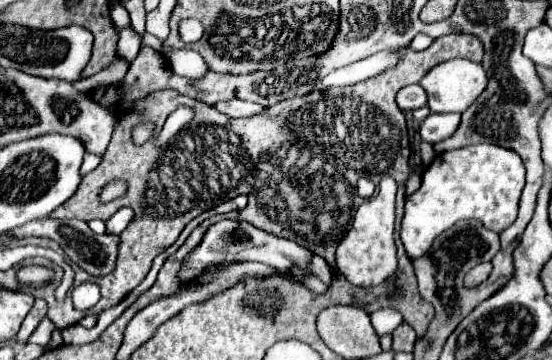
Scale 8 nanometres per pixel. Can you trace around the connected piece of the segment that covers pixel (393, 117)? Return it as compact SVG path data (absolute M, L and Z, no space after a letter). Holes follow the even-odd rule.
M451 34L433 40L433 44L423 52L401 48L401 56L403 60L395 68L365 82L359 82L357 86L331 88L295 100L283 100L269 108L265 114L237 120L220 113L214 106L181 96L173 90L153 92L145 100L137 102L133 110L127 112L119 106L123 98L123 82L93 90L93 100L97 100L97 104L105 108L111 108L117 114L113 138L107 146L107 152L103 154L103 162L93 172L83 176L77 194L69 198L69 202L53 210L49 218L76 218L87 223L93 218L107 220L121 206L131 206L135 210L135 218L121 234L117 268L111 274L107 274L105 278L93 278L91 274L81 272L79 266L70 262L75 272L75 284L95 282L101 290L101 300L85 312L77 312L69 296L65 302L53 300L51 320L55 322L55 326L73 326L79 322L79 318L83 318L83 314L99 314L105 308L119 304L135 286L143 282L143 278L151 270L155 256L167 250L167 246L171 246L179 238L187 222L191 222L201 212L217 206L219 202L231 200L239 194L249 196L249 224L257 226L263 232L289 238L299 246L313 250L313 254L325 258L329 266L335 266L337 244L341 242L351 220L349 204L361 204L361 198L355 190L359 174L367 178L371 176L371 172L389 172L389 176L395 178L399 186L395 201L394 232L398 256L397 274L377 288L357 288L347 280L345 284L331 284L327 292L327 306L357 304L367 312L385 306L399 308L405 322L415 328L417 336L425 334L429 322L433 320L433 306L427 300L423 300L417 290L413 264L407 256L403 256L405 250L400 239L405 182L415 172L415 168L409 166L411 148L407 124L405 114L395 102L395 94L407 84L417 84L433 66L445 60L469 58L473 62L481 62L483 44L477 36ZM319 98L329 98L329 102L325 102L325 106L319 106ZM181 104L194 109L194 119L173 140L169 140L167 148L155 148L153 142L147 142L143 148L137 148L133 144L131 130L135 124L153 122L155 132L159 134L167 116ZM373 107L389 117L381 118L381 114L377 114ZM139 110L145 110L145 114L139 114ZM389 120L397 130L401 130L401 142L397 142L397 130L389 126ZM111 180L125 180L127 192L119 200L103 204L99 200L99 194L103 186Z

